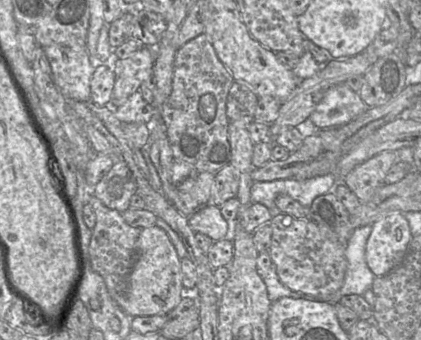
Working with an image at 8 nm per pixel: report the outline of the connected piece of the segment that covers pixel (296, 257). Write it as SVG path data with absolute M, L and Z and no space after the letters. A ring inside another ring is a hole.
M281 213L273 216L269 224L272 227L269 255L281 282L293 291L332 302L343 285L347 270L346 245L328 236L311 219L297 219Z

